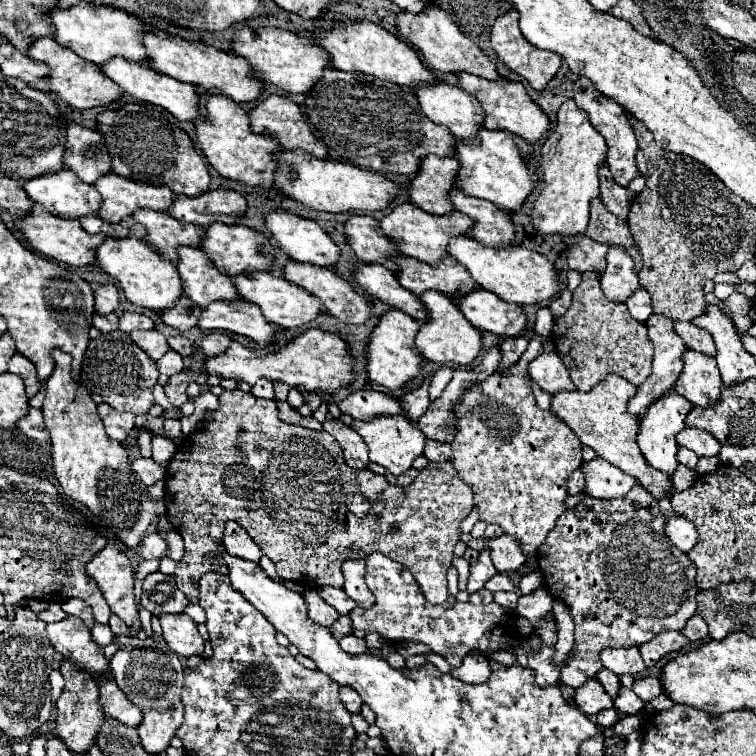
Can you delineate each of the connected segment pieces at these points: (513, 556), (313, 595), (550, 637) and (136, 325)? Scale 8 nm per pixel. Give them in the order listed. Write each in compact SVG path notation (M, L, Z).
M502 535L498 539L490 541L490 557L494 567L502 571L516 571L526 563L526 555L514 535Z
M304 591L304 601L308 605L308 615L314 623L318 625L324 625L324 627L330 627L340 615L334 607L330 607L320 595L318 591Z
M546 615L546 619L542 621L542 627L536 629L536 631L540 633L540 637L542 637L542 641L546 645L550 645L550 647L556 645L556 631L554 631L554 619L552 619L552 615Z
M124 311L120 315L120 331L130 333L132 329L154 329L154 321L142 313L132 313L132 311Z

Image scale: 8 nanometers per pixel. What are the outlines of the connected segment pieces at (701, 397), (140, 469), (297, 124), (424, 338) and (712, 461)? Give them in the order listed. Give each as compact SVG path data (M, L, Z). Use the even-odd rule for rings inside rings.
M686 351L684 371L674 389L696 407L714 407L720 401L722 389L716 359L708 359L708 355L700 355L696 351Z
M138 457L132 461L132 471L142 479L144 485L154 485L158 479L164 479L166 471L154 459Z
M270 95L264 101L258 103L258 107L254 107L250 111L250 125L252 125L252 133L260 133L260 135L272 135L286 151L294 151L294 149L302 149L306 153L312 153L314 157L320 159L328 159L326 147L316 139L314 133L310 133L308 123L302 117L300 107L288 99L288 97L280 97L280 95Z
M426 291L424 295L420 295L420 301L430 313L430 321L424 323L420 333L416 335L416 347L420 349L420 353L438 365L450 365L454 369L470 367L482 351L482 331L464 317L460 307L450 297L444 297L438 291Z
M712 455L712 457L702 457L702 459L698 461L696 471L698 471L700 475L702 475L702 473L710 473L710 471L714 471L718 465L720 465L720 457L718 457L718 455Z

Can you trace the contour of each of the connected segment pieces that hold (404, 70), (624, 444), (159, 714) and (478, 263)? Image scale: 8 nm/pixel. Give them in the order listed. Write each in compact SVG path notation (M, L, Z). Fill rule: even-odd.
M356 21L354 25L348 23L330 31L316 33L316 39L318 39L318 45L322 45L332 55L334 69L372 75L372 77L396 83L400 87L410 87L410 89L420 85L440 83L440 79L436 79L432 71L422 65L416 51L408 43L404 43L402 39L398 39L396 35L388 33L386 29L374 23L368 23L368 21Z
M608 375L608 379L604 379L604 383L598 383L592 391L584 393L584 391L560 391L552 397L552 411L578 435L578 439L592 447L598 457L610 461L612 465L620 467L624 473L632 475L634 479L638 479L638 483L642 487L646 487L654 499L664 499L664 497L672 497L674 493L674 485L672 479L654 469L642 455L642 451L638 449L636 443L636 435L640 429L640 417L628 413L628 401L636 395L636 385L628 383L624 377L618 375Z
M120 649L112 657L110 667L114 671L114 681L118 683L118 687L128 695L132 703L140 707L144 715L144 723L138 727L144 751L148 751L150 755L166 751L184 719L180 701L180 691L184 685L184 665L180 657L176 653L162 653L158 649Z
M454 237L450 239L448 255L460 261L482 289L496 293L506 303L516 303L516 305L542 303L552 299L560 289L560 279L554 265L550 265L550 261L544 259L540 253L520 245L512 245L508 249L494 249L494 247L484 247L472 237Z

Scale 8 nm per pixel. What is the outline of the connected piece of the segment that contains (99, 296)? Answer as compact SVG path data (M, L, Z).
M104 283L104 285L100 285L100 287L96 289L94 297L96 297L94 309L100 311L102 315L108 315L108 313L116 311L118 305L120 305L120 291L118 291L118 287L116 287L114 283Z

